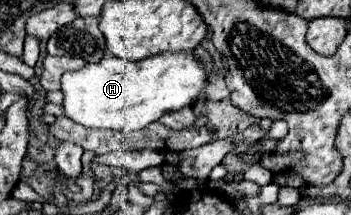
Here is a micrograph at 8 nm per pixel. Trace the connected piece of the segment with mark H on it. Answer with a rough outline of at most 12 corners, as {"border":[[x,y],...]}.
{"border":[[192,52],[106,54],[60,78],[64,116],[142,130],[206,86]]}

